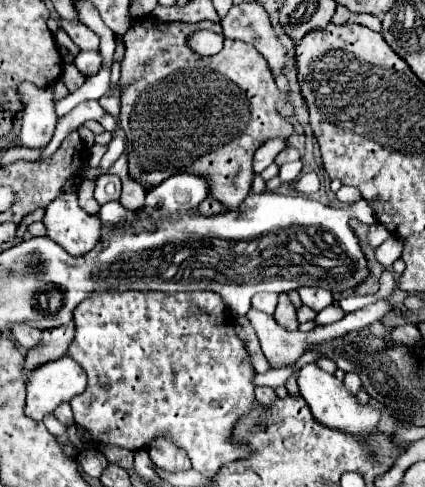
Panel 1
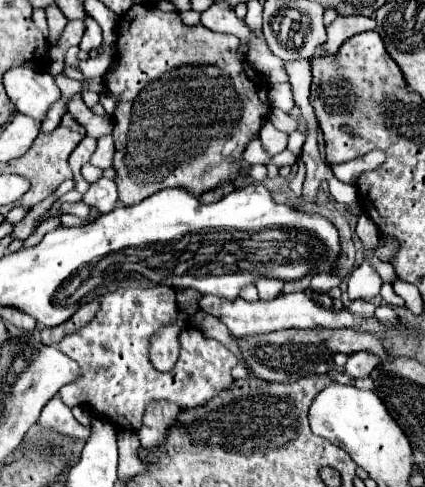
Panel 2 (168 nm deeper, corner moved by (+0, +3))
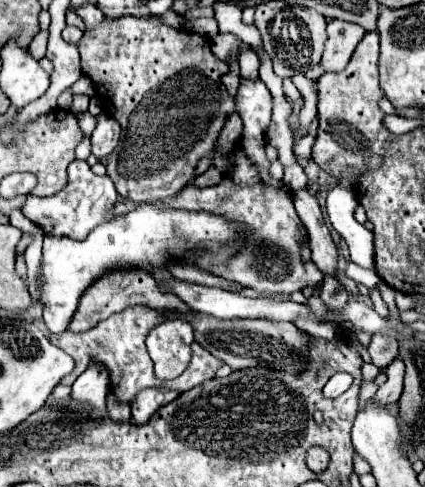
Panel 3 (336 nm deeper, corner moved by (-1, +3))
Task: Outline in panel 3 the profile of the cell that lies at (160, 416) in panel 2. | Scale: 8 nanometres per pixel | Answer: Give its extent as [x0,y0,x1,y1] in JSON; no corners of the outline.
[132,389,180,425]

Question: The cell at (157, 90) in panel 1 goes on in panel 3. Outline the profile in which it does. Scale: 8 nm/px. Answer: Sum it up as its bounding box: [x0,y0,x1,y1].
[78,15,236,203]

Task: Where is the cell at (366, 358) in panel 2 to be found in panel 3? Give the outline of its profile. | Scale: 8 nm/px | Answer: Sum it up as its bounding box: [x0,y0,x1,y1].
[368,335,398,369]

